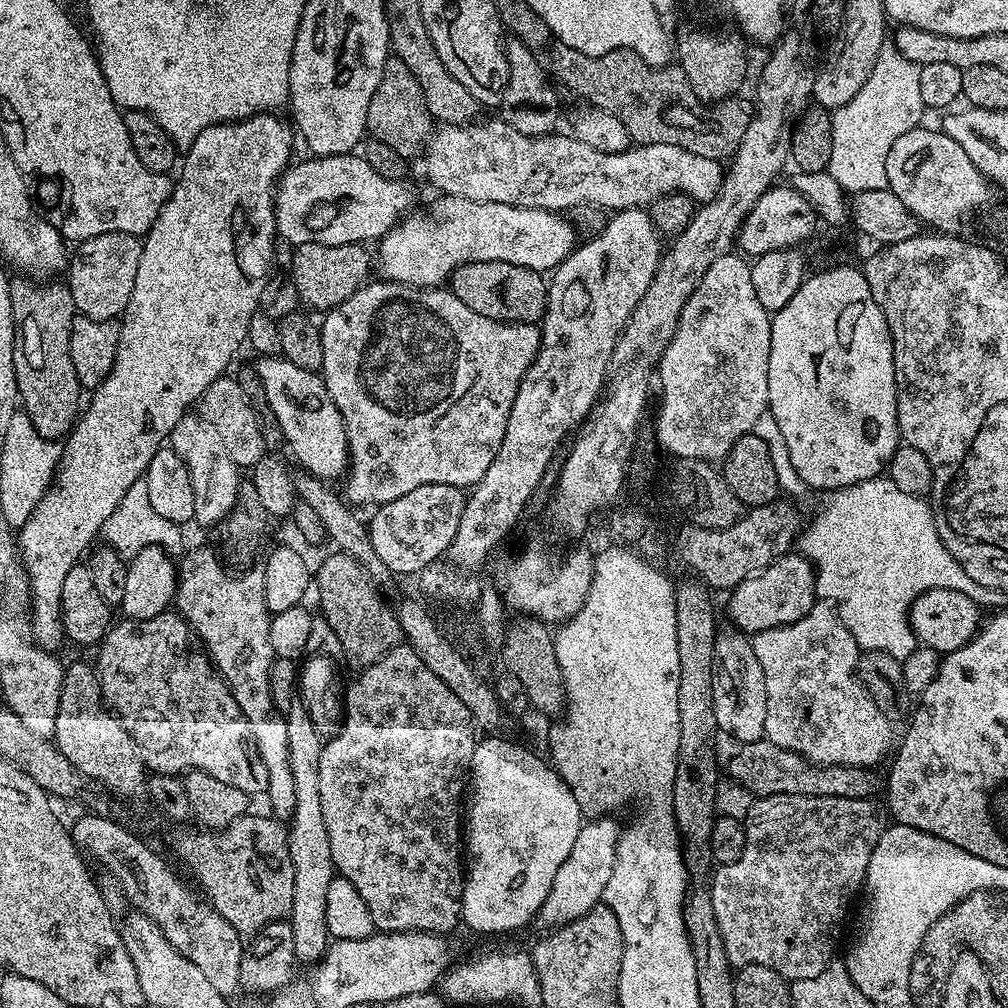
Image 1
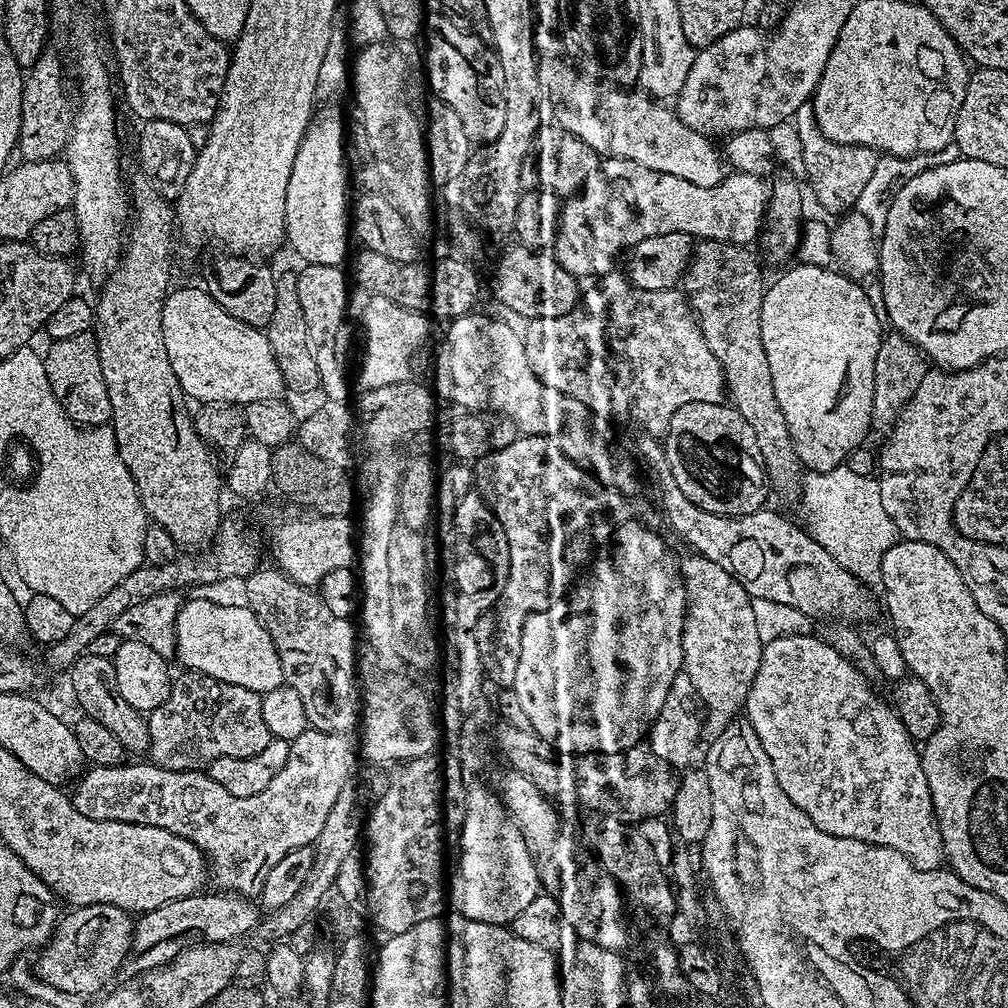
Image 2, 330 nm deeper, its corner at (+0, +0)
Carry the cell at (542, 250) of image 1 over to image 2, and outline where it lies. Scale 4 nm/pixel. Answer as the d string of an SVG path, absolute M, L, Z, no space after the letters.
M608 158L594 170L594 174L590 174L583 188L563 205L554 255L556 261L572 276L599 278L608 275L617 267L616 256L623 257L646 238L662 234L684 232L687 236L699 238L701 241L720 240L723 244L748 246L753 243L752 239L755 241L761 235L765 226L769 189L769 185L763 179L742 172L725 175L718 186L703 188L694 186L694 182L674 178L674 174L662 174L646 166L638 166L638 162Z

